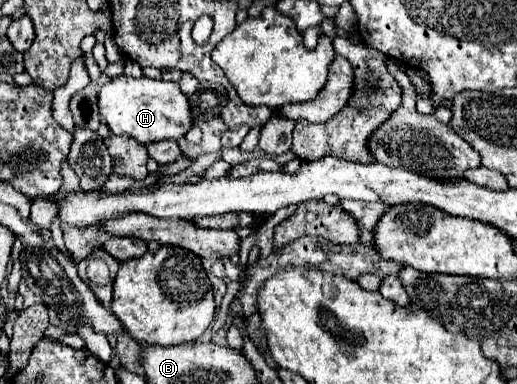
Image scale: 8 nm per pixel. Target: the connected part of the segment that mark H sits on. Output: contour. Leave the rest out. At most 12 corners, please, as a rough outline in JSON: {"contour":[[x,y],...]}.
{"contour":[[122,74],[98,92],[112,134],[140,144],[194,126],[178,84]]}

